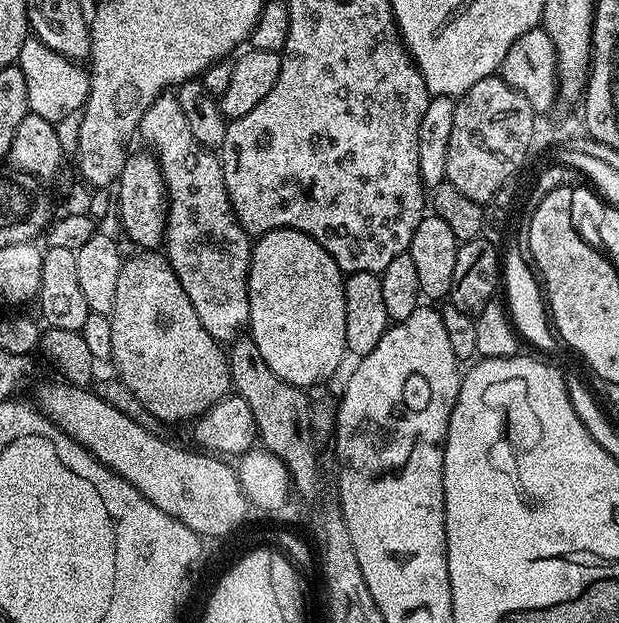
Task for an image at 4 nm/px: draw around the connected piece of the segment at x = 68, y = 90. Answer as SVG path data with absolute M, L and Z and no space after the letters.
M28 37L18 54L16 64L24 73L28 85L28 105L31 112L51 121L77 116L86 104L90 92L90 80L85 70L80 71L75 62L65 59L60 53L48 49L38 39Z

